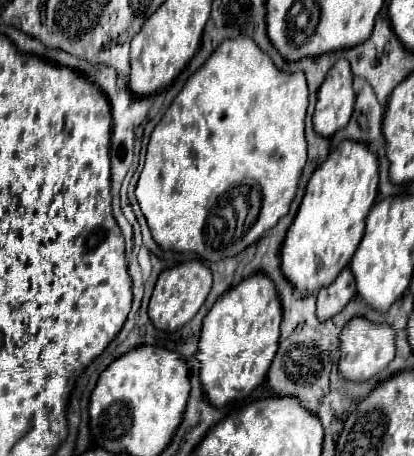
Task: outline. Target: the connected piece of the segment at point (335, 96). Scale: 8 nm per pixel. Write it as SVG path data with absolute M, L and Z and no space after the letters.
M345 58L337 60L335 66L327 72L317 94L317 106L313 114L313 126L317 134L331 138L349 122L355 104L351 82L353 74L349 62Z

